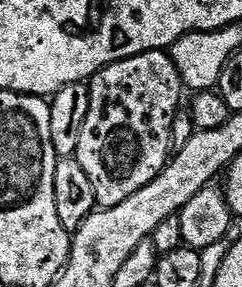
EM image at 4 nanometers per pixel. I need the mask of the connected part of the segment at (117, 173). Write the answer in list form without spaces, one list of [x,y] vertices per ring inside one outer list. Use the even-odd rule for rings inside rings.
[[[150,50],[99,70],[90,79],[89,94],[90,106],[80,134],[87,134],[87,130],[127,130],[127,134],[107,134],[103,142],[83,142],[82,136],[78,138],[75,160],[90,180],[96,205],[100,209],[107,209],[123,204],[135,192],[154,181],[167,167],[175,144],[174,123],[179,117],[176,110],[181,104],[183,94],[185,95],[185,87],[170,53]]]

